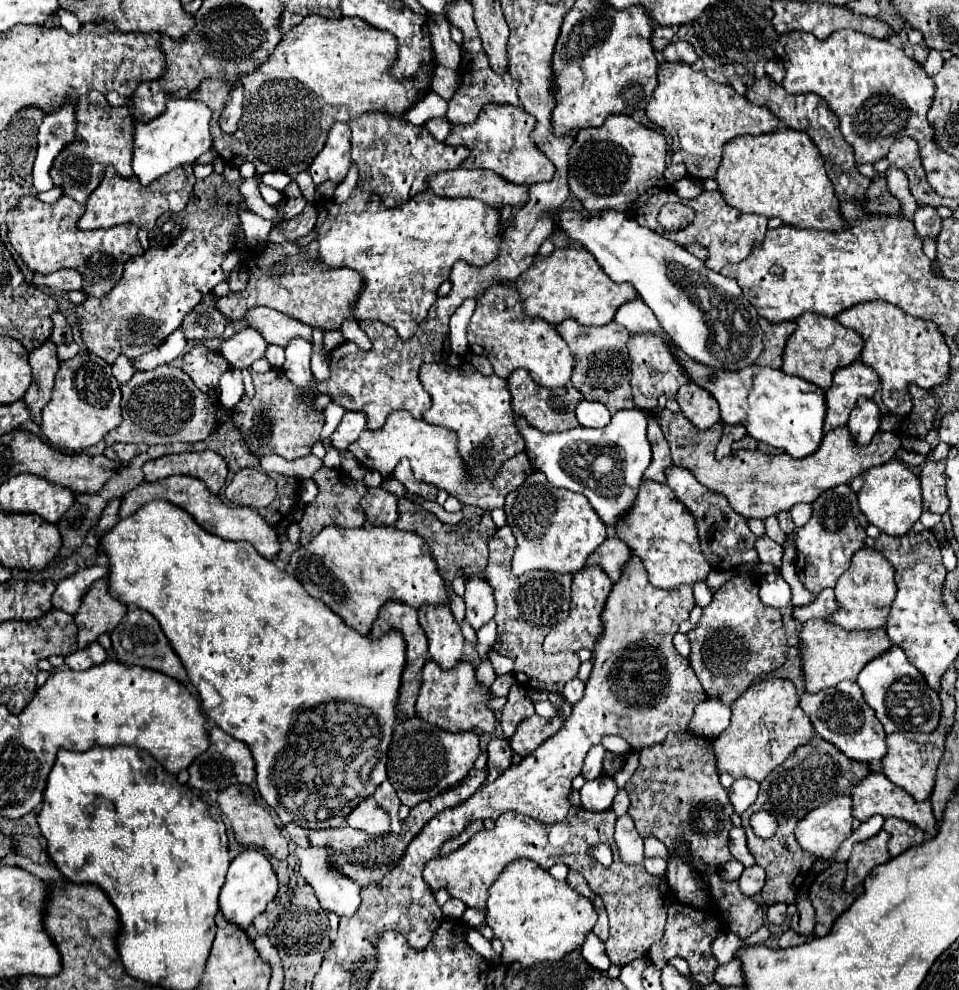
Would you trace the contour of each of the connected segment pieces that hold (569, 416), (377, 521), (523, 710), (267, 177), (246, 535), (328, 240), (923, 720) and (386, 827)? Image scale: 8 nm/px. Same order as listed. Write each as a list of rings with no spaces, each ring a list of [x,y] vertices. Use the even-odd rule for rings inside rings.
[[[514,370],[506,378],[506,382],[508,382],[508,390],[512,394],[514,412],[524,414],[526,420],[530,422],[530,426],[538,428],[540,432],[562,432],[562,430],[580,426],[574,416],[574,406],[576,406],[576,402],[582,400],[582,394],[578,394],[578,390],[574,390],[574,386],[562,386],[562,388],[554,388],[554,390],[542,388],[526,374],[526,370]]]
[[[368,488],[366,496],[360,500],[360,508],[366,514],[366,520],[374,526],[396,524],[398,520],[398,496],[386,492],[384,488]]]
[[[514,684],[508,692],[508,702],[500,712],[500,726],[502,726],[502,732],[506,734],[506,738],[510,738],[514,734],[516,726],[532,714],[534,714],[534,704],[524,696],[522,686]]]
[[[268,172],[268,174],[262,174],[260,178],[262,178],[264,186],[272,186],[280,192],[283,192],[285,187],[292,181],[288,174],[282,174],[282,172]]]
[[[170,476],[170,478],[164,478],[164,480],[152,482],[152,484],[142,482],[140,486],[130,490],[122,498],[118,518],[128,518],[130,514],[134,514],[134,510],[138,510],[140,506],[144,506],[144,504],[148,504],[152,500],[166,500],[166,502],[186,510],[206,532],[210,532],[214,536],[220,536],[224,540],[246,540],[246,542],[250,542],[268,560],[272,560],[280,550],[276,530],[272,526],[268,526],[266,520],[256,510],[240,508],[240,506],[236,506],[236,508],[224,506],[218,496],[208,492],[208,488],[206,488],[206,484],[202,480],[192,478],[192,476]]]
[[[356,184],[354,190],[352,190],[352,194],[348,196],[346,202],[336,204],[334,200],[316,200],[314,206],[316,206],[316,210],[318,210],[318,220],[316,220],[316,226],[314,226],[314,230],[318,232],[316,242],[318,242],[318,246],[320,246],[320,250],[318,250],[318,260],[324,262],[326,266],[332,266],[332,268],[338,268],[338,266],[352,268],[352,270],[356,270],[356,272],[362,276],[362,280],[364,280],[362,290],[360,290],[360,294],[358,294],[354,306],[350,308],[352,316],[354,316],[356,320],[380,320],[380,322],[384,322],[386,326],[396,328],[398,334],[400,334],[402,338],[410,338],[410,336],[416,332],[418,322],[428,314],[430,306],[436,302],[436,298],[438,298],[436,290],[440,288],[442,282],[448,280],[450,270],[452,270],[452,264],[454,264],[456,260],[466,260],[466,262],[470,262],[470,264],[488,264],[488,262],[496,256],[498,246],[500,246],[500,244],[498,244],[498,234],[502,232],[502,226],[500,226],[500,222],[498,222],[498,220],[500,220],[500,212],[498,212],[498,210],[494,210],[492,206],[486,206],[484,202],[478,202],[478,200],[466,200],[466,198],[440,198],[440,196],[432,194],[432,190],[418,192],[418,194],[412,196],[408,202],[404,202],[404,204],[400,204],[400,206],[394,206],[394,208],[386,208],[386,206],[382,204],[382,200],[378,198],[376,192],[364,190],[362,186]]]
[[[892,646],[878,658],[870,660],[858,674],[858,686],[862,688],[866,702],[876,710],[876,718],[882,722],[888,734],[906,730],[932,732],[938,728],[940,698],[934,690],[930,690],[930,686],[926,686],[926,680],[908,662],[902,648]]]
[[[372,796],[366,798],[366,802],[360,802],[352,810],[346,824],[352,828],[358,828],[370,836],[390,832],[390,816],[386,814],[386,810],[382,810],[382,806],[378,806],[378,802]]]

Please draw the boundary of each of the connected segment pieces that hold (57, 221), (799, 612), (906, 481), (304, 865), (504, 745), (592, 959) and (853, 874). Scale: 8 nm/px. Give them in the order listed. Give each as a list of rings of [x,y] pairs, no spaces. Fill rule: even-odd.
[[[24,196],[8,210],[8,240],[32,272],[50,274],[58,268],[76,268],[86,278],[84,292],[98,298],[108,294],[114,282],[118,282],[126,258],[142,254],[142,246],[136,238],[138,226],[126,222],[112,228],[80,230],[76,226],[80,216],[82,204],[70,196],[60,196],[52,204],[44,204],[36,196]]]
[[[826,588],[816,594],[816,600],[806,606],[796,606],[792,610],[792,620],[798,624],[804,624],[808,620],[822,620],[830,622],[832,614],[838,610],[838,602],[834,598],[834,590]]]
[[[886,462],[882,466],[874,466],[864,474],[864,488],[858,492],[858,504],[870,524],[878,526],[884,534],[904,536],[922,514],[920,478],[902,462]]]
[[[292,846],[300,860],[300,874],[314,888],[320,906],[338,916],[354,916],[360,906],[360,886],[342,876],[328,860],[326,848]]]
[[[494,738],[490,742],[486,754],[488,754],[488,776],[480,788],[490,784],[502,770],[506,770],[512,764],[512,750],[504,738]]]
[[[588,932],[586,938],[584,938],[582,956],[584,956],[584,960],[586,960],[588,964],[596,966],[596,969],[600,971],[607,971],[611,965],[610,959],[605,952],[604,943],[594,932]]]
[[[880,830],[880,834],[854,844],[854,850],[846,862],[848,864],[848,876],[844,882],[846,892],[852,892],[856,884],[862,884],[874,866],[890,860],[888,840],[890,840],[890,834]]]

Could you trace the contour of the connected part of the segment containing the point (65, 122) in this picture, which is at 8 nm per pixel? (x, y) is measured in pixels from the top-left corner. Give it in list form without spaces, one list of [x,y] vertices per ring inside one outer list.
[[[68,96],[66,102],[58,110],[48,112],[40,124],[38,154],[36,154],[34,170],[32,170],[36,192],[46,192],[54,186],[52,178],[50,178],[50,168],[52,168],[56,156],[70,142],[74,142],[74,132],[76,132],[74,106],[76,106],[76,100],[72,96]]]

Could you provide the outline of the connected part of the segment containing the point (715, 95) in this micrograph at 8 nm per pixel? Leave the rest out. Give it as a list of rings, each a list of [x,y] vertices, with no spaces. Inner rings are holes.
[[[684,62],[658,66],[658,86],[646,106],[646,116],[676,140],[678,148],[672,148],[672,164],[684,164],[688,174],[698,180],[714,178],[724,142],[742,134],[766,134],[778,128],[778,118],[766,106],[750,104],[732,86],[718,84]]]

